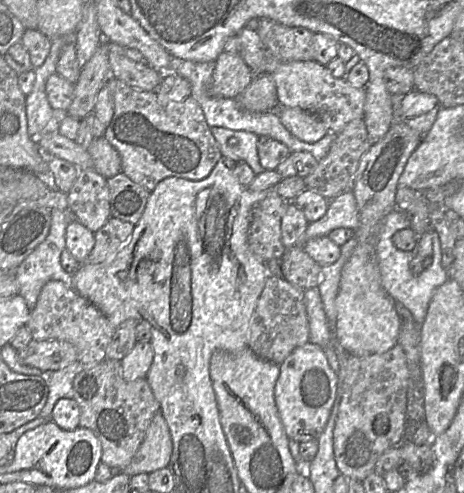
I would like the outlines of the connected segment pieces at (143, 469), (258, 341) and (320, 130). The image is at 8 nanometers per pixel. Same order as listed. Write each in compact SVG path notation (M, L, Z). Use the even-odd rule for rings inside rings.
M159 410L154 415L139 449L122 472L134 476L169 467L172 452L173 443L169 427Z
M269 274L250 320L248 332L248 347L257 356L281 365L294 349L309 342L304 293L304 290L284 278Z
M280 107L278 113L285 128L302 141L314 143L328 133L324 122L300 108Z

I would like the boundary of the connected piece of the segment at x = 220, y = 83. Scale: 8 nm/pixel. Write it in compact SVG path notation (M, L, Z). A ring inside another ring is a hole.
M223 51L215 61L208 94L234 99L248 86L253 76L240 54Z

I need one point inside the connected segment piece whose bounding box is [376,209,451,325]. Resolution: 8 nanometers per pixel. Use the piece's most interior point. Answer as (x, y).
(415, 292)

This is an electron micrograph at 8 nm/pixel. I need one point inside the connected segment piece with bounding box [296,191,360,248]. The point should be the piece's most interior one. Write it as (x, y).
(342, 212)

